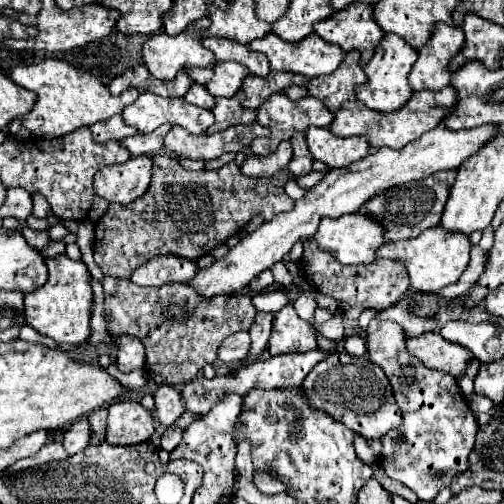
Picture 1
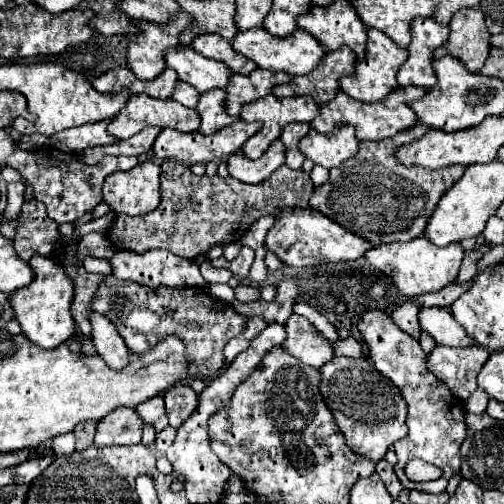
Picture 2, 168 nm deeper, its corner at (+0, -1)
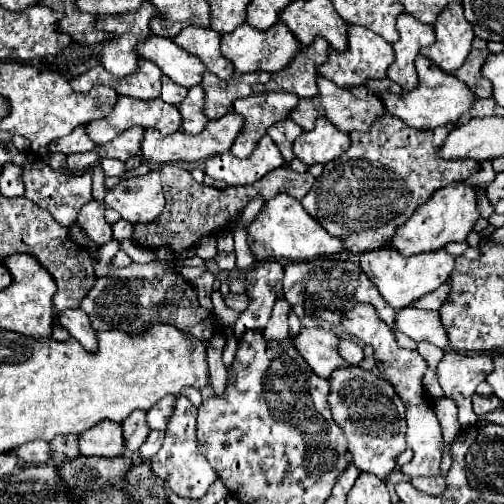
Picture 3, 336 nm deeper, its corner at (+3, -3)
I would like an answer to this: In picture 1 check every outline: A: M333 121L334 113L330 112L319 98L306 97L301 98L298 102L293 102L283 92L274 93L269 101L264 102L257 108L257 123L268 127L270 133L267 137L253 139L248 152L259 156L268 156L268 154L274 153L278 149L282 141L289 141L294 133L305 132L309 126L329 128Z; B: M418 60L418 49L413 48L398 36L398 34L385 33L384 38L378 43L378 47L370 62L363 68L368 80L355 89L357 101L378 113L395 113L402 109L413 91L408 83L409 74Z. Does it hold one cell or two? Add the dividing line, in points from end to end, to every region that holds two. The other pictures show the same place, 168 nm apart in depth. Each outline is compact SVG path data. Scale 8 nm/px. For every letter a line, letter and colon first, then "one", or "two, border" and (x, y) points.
A: one
B: one

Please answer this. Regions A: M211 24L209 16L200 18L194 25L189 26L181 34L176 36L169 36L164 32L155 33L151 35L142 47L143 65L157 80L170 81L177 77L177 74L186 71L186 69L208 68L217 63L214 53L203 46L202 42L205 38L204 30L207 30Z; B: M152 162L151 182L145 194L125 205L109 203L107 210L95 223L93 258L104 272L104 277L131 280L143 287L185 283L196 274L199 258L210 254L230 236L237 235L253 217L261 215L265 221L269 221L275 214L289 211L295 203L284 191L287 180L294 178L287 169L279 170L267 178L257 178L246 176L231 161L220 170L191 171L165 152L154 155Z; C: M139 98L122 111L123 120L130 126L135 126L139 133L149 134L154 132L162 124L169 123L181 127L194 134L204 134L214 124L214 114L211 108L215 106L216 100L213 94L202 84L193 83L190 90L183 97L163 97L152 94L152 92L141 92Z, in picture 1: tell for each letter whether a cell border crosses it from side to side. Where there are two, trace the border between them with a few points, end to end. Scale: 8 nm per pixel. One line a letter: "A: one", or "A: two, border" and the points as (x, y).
A: one
B: two, border (196, 261), (172, 253), (157, 255), (140, 265), (131, 274), (130, 279)
C: two, border (183, 96), (190, 103), (210, 109)

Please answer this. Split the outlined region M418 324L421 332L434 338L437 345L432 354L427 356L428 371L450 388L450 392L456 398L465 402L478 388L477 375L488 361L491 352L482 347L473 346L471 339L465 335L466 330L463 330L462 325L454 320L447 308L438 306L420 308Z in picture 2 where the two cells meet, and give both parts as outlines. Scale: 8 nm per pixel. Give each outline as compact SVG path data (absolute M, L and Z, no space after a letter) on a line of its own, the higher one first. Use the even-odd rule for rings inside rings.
M422 307L418 312L421 332L434 338L437 346L471 347L471 339L465 335L462 325L454 320L447 308Z
M437 346L427 356L426 365L430 374L434 374L450 392L462 402L478 388L477 375L490 357L491 352L482 347Z

